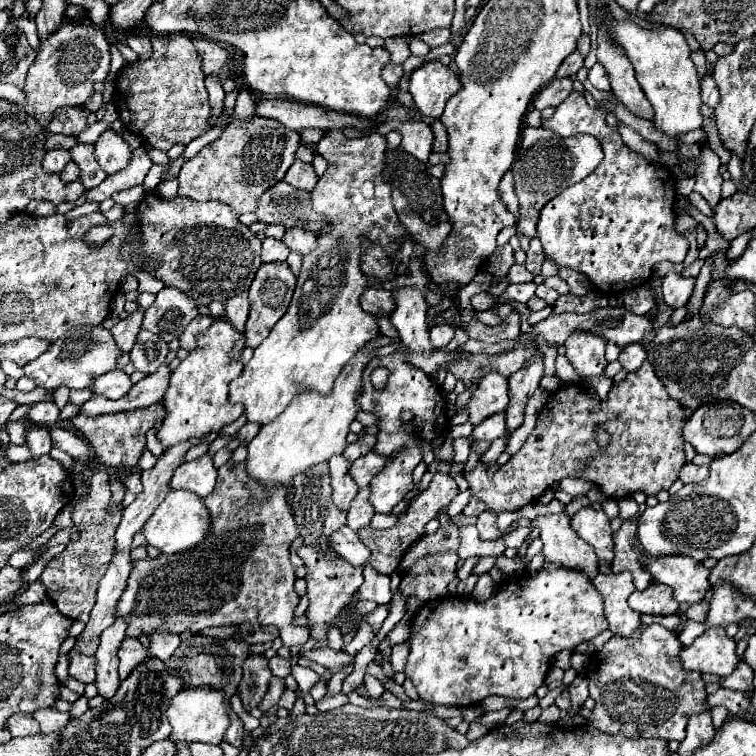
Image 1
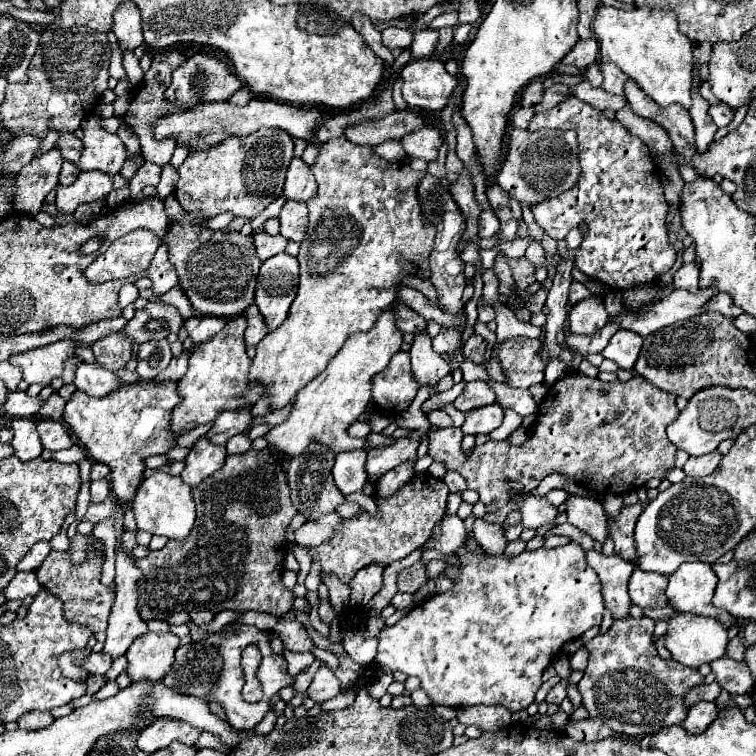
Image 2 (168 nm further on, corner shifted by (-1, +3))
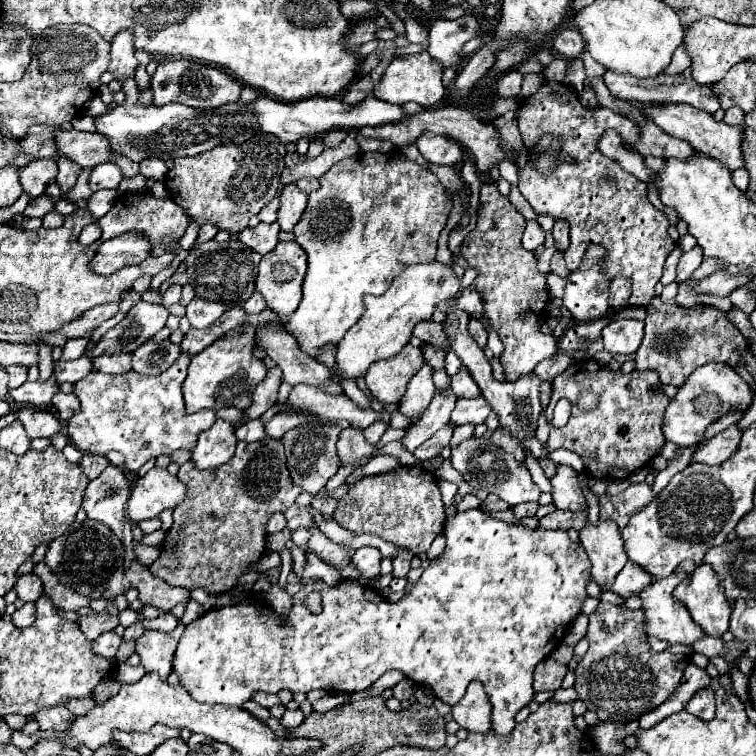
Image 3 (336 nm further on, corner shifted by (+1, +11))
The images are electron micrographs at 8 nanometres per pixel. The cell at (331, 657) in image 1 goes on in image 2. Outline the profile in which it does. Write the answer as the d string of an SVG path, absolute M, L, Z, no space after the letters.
M279 620L273 632L283 640L285 648L295 652L307 652L313 648L313 640L307 634L307 628L297 620Z

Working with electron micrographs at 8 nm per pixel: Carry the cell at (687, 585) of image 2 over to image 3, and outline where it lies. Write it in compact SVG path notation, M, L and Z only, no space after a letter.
M699 564L693 574L689 574L673 592L673 598L679 600L693 620L709 634L721 636L729 628L731 604L715 580L715 572L709 564Z

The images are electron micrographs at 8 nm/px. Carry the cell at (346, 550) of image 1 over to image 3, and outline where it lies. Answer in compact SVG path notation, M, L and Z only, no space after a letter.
M291 506L287 512L285 512L285 518L287 518L287 528L289 530L297 530L297 528L305 528L309 530L311 526L315 526L315 518L311 514L311 508L301 508L301 506Z

